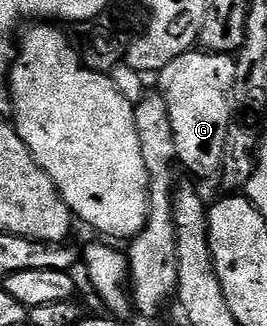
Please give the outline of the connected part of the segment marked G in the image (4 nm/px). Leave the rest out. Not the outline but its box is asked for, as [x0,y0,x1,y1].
[159,50,237,177]

